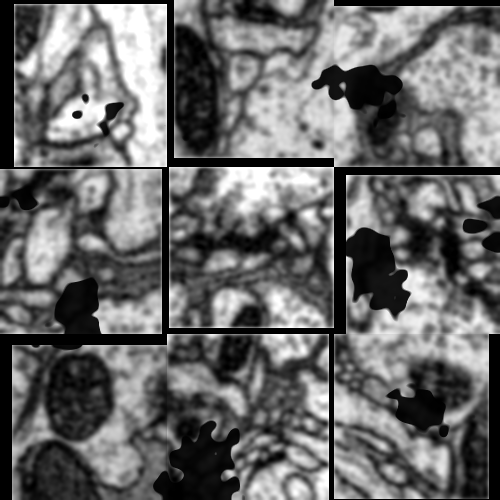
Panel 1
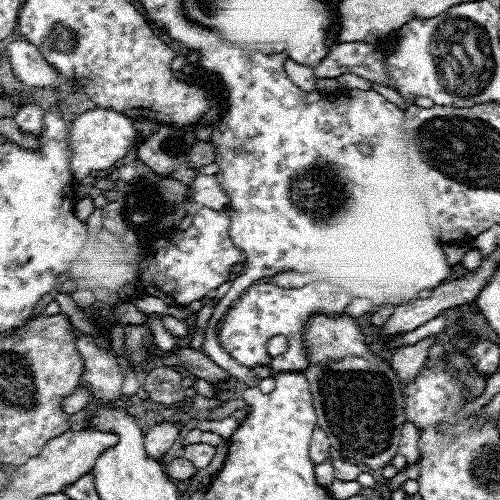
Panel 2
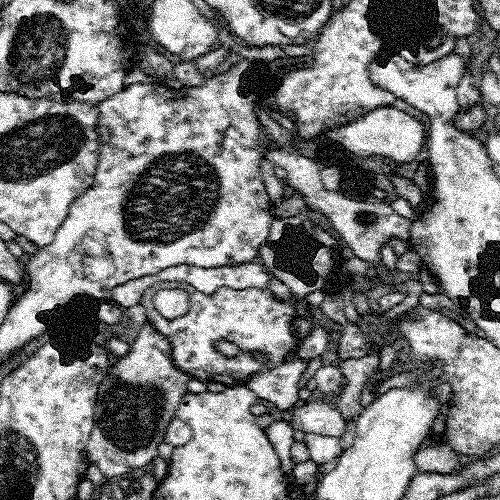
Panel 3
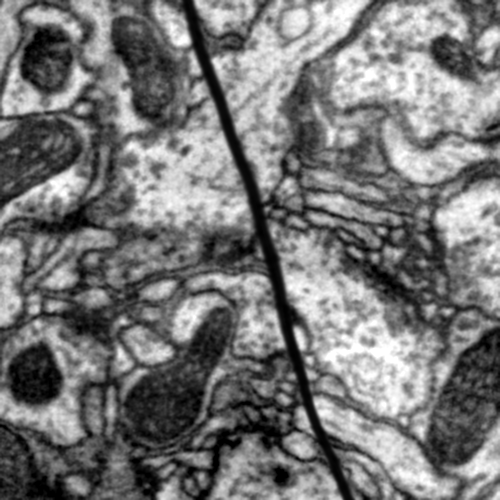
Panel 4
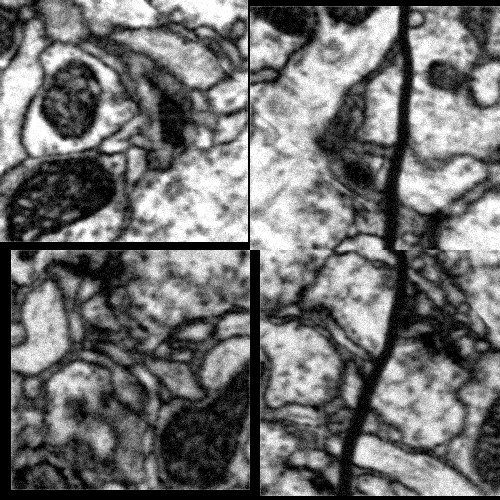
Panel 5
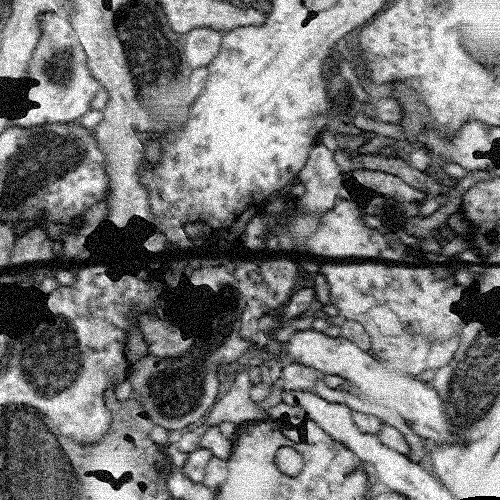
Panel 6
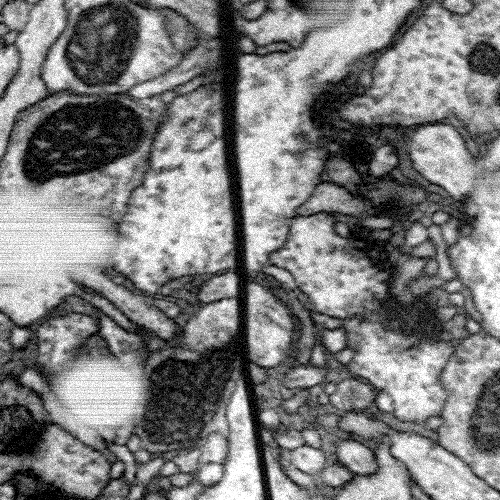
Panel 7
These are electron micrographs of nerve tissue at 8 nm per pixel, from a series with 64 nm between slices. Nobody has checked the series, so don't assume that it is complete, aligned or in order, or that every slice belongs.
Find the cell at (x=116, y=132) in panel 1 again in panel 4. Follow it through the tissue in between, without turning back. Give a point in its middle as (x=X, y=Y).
(x=84, y=109)

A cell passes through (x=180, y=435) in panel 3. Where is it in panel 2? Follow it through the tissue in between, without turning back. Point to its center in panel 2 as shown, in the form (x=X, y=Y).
(x=319, y=447)

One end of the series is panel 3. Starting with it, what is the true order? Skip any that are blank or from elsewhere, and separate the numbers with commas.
3, 2, 7, 5, 4, 6, 1

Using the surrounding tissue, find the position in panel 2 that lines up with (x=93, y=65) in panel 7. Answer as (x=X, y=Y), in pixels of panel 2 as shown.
(x=468, y=81)

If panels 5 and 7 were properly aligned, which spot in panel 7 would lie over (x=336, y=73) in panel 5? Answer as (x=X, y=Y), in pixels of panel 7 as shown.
(x=353, y=47)

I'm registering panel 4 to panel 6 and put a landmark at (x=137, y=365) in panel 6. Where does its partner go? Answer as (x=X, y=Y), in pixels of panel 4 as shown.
(x=125, y=383)

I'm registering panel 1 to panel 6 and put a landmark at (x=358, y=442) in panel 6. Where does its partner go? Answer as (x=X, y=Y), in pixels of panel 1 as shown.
(x=374, y=493)

